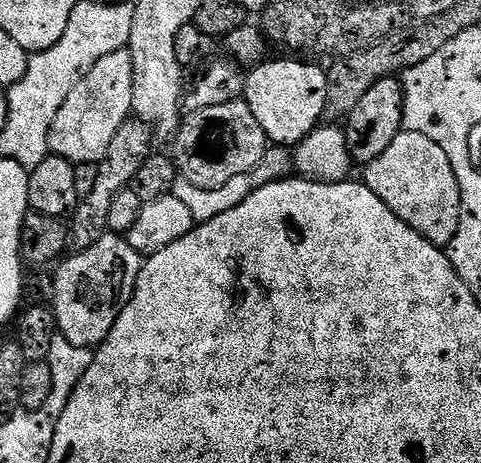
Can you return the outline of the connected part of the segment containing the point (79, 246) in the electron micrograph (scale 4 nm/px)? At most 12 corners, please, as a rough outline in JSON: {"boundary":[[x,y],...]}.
{"boundary":[[151,128],[117,129],[93,190],[70,216],[69,247],[108,234],[109,205],[152,154]]}

